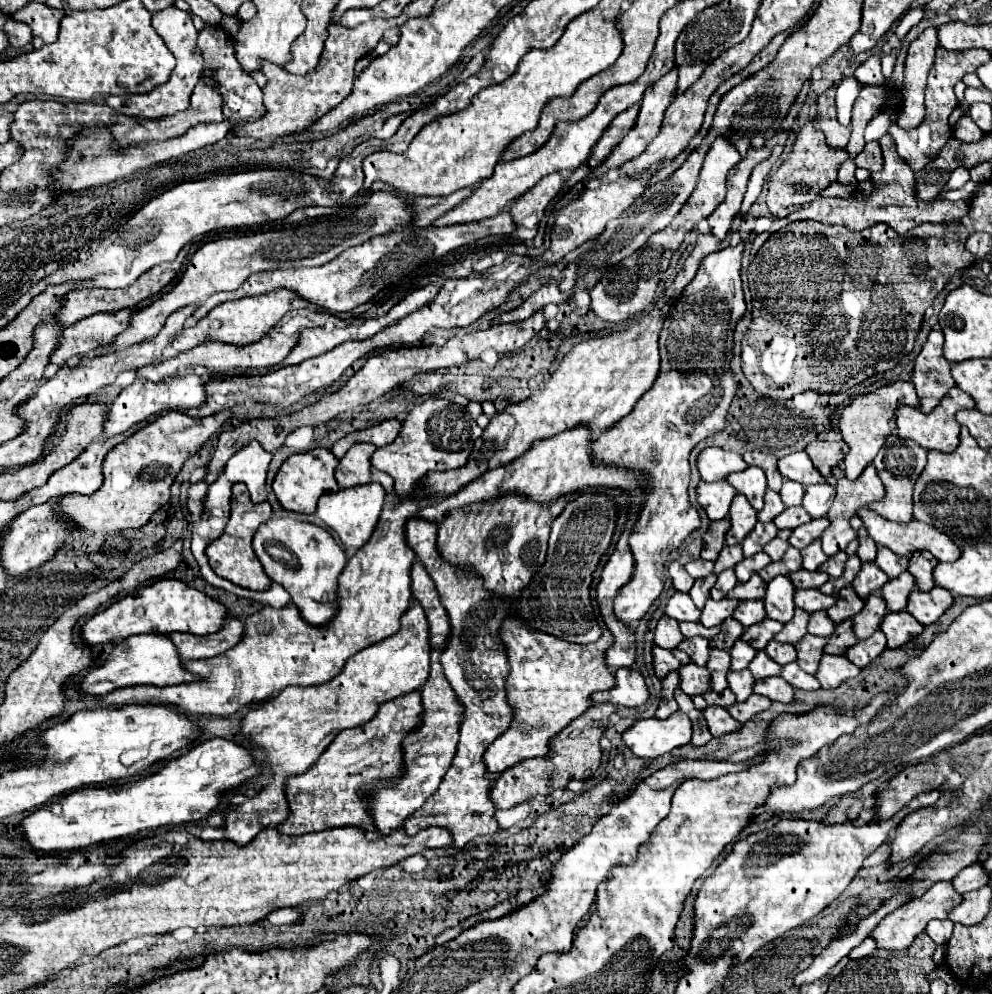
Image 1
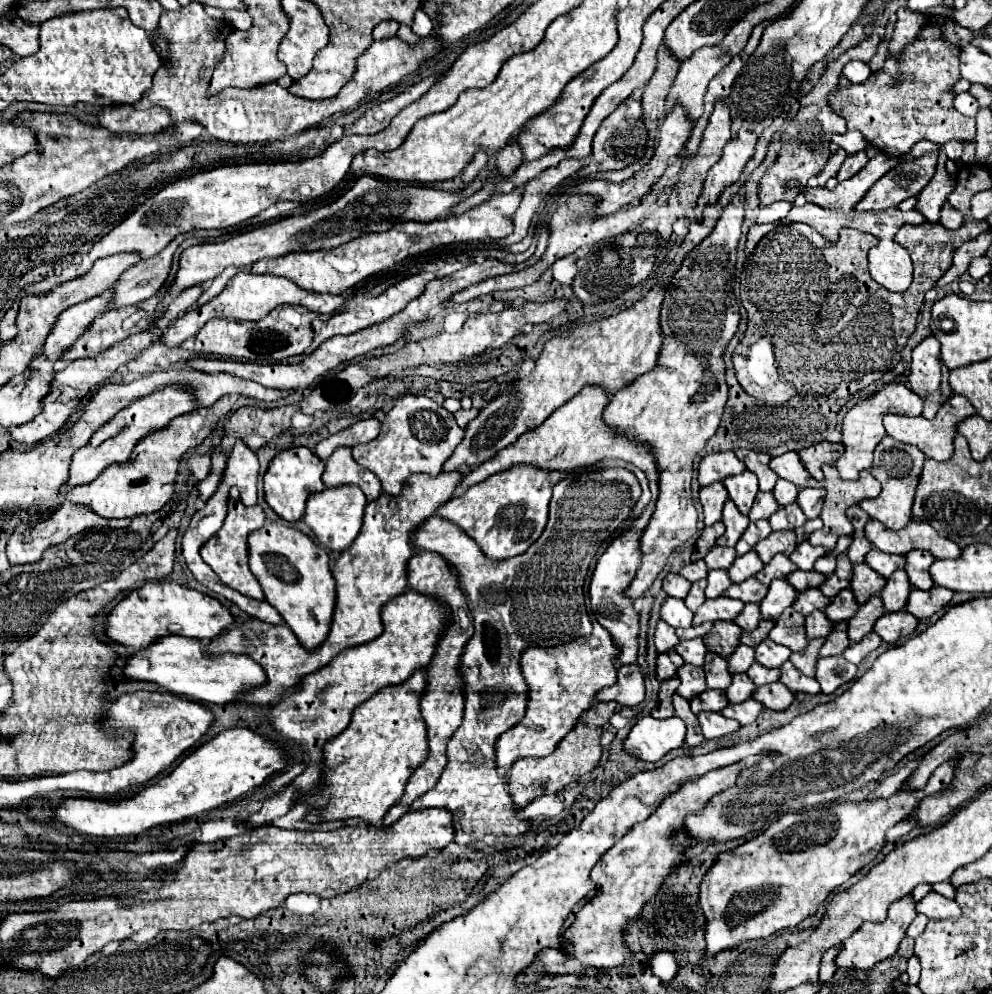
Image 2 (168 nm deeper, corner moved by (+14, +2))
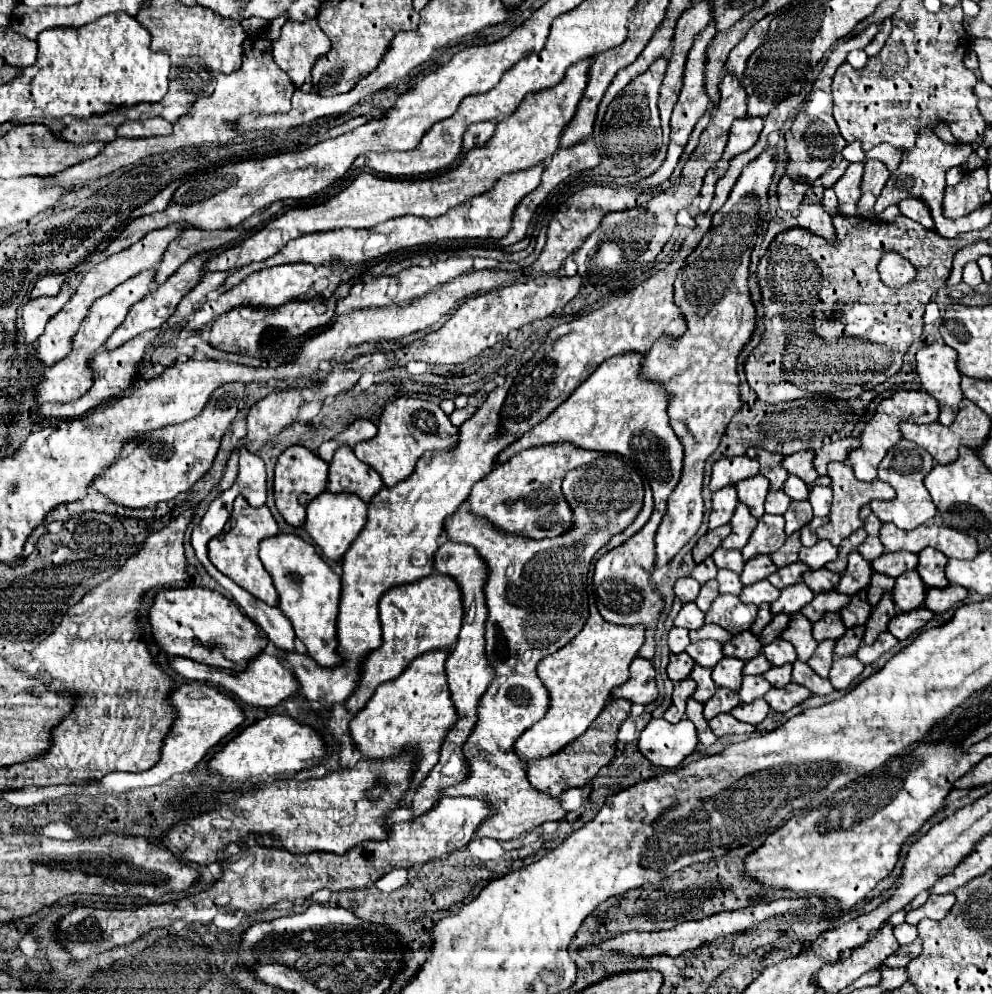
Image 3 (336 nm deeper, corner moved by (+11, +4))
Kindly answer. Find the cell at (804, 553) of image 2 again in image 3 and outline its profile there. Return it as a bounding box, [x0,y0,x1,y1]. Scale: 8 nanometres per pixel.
[799,541,837,569]

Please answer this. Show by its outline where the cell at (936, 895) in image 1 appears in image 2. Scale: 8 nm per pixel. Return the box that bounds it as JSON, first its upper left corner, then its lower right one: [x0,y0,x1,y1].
[836,895,916,969]

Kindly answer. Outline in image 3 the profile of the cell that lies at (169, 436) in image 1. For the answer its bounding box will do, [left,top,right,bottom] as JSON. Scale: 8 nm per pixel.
[93,383,245,509]

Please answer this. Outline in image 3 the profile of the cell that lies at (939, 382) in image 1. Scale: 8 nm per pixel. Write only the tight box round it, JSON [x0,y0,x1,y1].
[917,343,963,425]

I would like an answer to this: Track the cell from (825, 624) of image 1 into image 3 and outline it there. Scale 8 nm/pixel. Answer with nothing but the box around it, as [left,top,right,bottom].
[813,613,847,641]

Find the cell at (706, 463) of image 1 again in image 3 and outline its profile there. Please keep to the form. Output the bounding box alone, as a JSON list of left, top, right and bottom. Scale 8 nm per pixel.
[711,455,759,491]

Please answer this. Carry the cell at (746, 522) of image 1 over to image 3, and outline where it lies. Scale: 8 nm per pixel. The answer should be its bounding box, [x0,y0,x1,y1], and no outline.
[721,503,757,549]

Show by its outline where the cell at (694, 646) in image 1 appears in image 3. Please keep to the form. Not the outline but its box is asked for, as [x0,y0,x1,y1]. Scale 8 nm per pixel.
[685,641,725,667]

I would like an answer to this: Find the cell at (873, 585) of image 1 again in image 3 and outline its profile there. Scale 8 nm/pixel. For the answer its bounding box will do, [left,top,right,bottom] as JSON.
[867,573,895,607]

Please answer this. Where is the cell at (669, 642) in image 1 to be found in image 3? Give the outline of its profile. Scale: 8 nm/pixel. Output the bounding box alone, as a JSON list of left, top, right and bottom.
[669,627,691,653]

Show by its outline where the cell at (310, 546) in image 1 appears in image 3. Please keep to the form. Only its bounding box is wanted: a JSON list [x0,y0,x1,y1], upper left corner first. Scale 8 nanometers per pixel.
[259,535,343,667]

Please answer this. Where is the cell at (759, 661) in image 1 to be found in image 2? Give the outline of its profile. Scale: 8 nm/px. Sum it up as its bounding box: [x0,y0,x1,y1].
[746,663,780,685]

